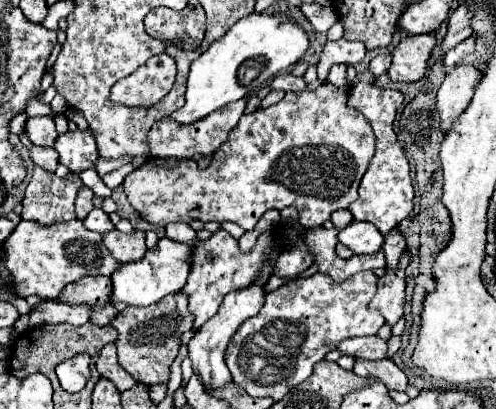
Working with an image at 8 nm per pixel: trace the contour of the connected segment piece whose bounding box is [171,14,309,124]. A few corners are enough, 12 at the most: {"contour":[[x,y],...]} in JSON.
{"contour":[[251,14],[191,64],[191,124],[297,64],[307,32]]}

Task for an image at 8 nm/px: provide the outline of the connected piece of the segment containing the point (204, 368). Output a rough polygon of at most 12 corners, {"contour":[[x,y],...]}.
{"contour":[[265,264],[253,286],[229,292],[187,344],[205,392],[231,382],[225,350],[261,310]]}

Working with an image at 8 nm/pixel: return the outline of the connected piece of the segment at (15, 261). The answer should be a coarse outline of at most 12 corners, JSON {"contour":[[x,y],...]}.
{"contour":[[77,218],[21,220],[1,244],[13,290],[57,300],[119,264]]}

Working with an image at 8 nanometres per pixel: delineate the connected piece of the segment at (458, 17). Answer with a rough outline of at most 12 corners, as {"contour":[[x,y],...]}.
{"contour":[[453,10],[441,52],[449,52],[473,34],[469,10]]}

